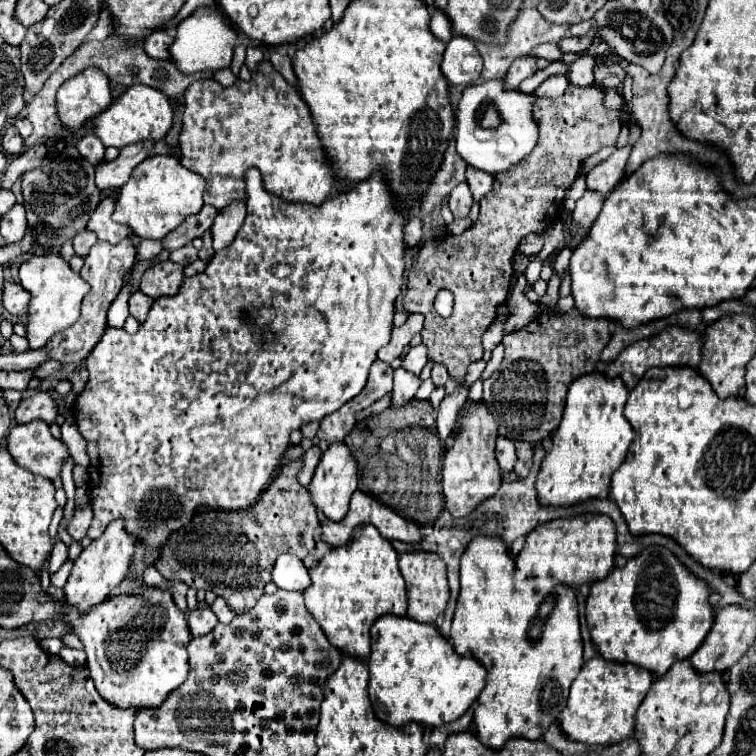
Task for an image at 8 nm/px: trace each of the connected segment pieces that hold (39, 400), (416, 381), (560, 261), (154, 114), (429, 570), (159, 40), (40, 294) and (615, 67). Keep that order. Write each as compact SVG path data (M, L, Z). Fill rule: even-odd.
M33 392L29 398L21 400L17 412L15 412L15 420L19 424L27 424L31 420L45 420L47 424L51 424L59 414L59 408L55 404L55 400L49 396L49 392Z
M405 368L395 370L395 386L393 386L393 402L391 404L405 404L405 400L413 398L417 388L421 386L421 378Z
M567 244L567 246L565 246L563 250L559 250L559 254L555 256L555 262L553 262L553 268L555 268L557 272L559 272L559 276L563 276L563 272L567 270L571 254L573 254L573 248L571 248L571 244Z
M135 84L127 88L127 92L121 98L117 98L107 110L103 110L91 122L93 122L93 132L99 136L103 146L123 148L127 144L143 140L163 140L171 128L173 110L169 98L163 92L157 92L155 88L149 88L145 84Z
M413 550L399 554L399 570L407 584L409 594L409 608L407 616L417 622L435 622L437 614L445 610L449 600L449 586L447 586L447 566L445 560L435 552Z
M157 30L157 32L151 32L147 38L145 38L145 52L155 58L155 60L167 60L169 58L169 40L173 40L167 32L163 30Z
M49 252L45 256L31 256L27 262L19 266L19 280L21 286L25 286L31 292L27 340L33 350L45 346L45 342L53 334L75 324L81 312L81 302L85 294L91 292L91 286L85 284L79 272L71 270L69 262L59 252Z
M601 58L597 60L597 64L595 64L595 86L597 88L613 88L613 90L621 90L621 86L623 86L623 82L625 82L625 76L627 76L627 72L625 72L625 68L619 64L619 62L611 62L611 64L607 64L607 62L603 62Z

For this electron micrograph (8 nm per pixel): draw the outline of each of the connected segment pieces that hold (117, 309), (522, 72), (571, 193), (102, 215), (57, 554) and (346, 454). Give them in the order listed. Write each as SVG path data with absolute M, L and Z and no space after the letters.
M129 278L123 284L119 296L113 300L113 304L109 308L109 326L122 328L125 320L129 318L129 296L131 296L131 288L133 288L133 278Z
M521 56L521 58L517 58L517 60L511 64L511 68L509 68L507 76L505 76L507 88L519 86L525 78L533 76L537 70L539 70L539 68L537 68L537 58L535 58L535 56Z
M579 174L579 176L577 176L577 180L569 186L567 196L565 196L565 208L567 208L569 212L573 212L573 210L575 210L575 202L583 196L583 192L585 192L585 190L587 190L585 174Z
M103 198L103 200L99 202L97 210L93 212L87 228L93 230L99 240L117 244L117 242L121 242L123 238L129 236L129 226L113 222L113 218L111 218L113 208L115 208L115 200L113 200L113 198Z
M61 540L55 542L55 548L53 548L53 554L51 554L51 562L49 562L49 572L57 572L61 568L61 564L67 560L67 554L69 554L69 546L63 544Z
M345 442L329 444L329 448L323 452L321 462L309 484L309 492L313 496L317 510L323 512L327 518L333 518L335 522L341 520L349 510L349 500L355 490L357 490L357 460L353 458L353 454Z

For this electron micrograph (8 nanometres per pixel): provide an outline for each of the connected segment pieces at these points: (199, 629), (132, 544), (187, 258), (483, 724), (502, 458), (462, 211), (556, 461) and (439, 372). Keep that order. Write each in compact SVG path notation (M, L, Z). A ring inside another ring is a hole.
M199 606L189 614L189 630L191 636L203 636L207 632L211 632L217 624L217 616L209 606Z
M113 520L105 528L105 532L93 540L75 560L73 570L69 574L69 580L65 584L65 602L71 606L77 606L81 612L87 612L91 606L101 604L109 598L109 592L121 584L121 580L127 576L129 566L133 562L135 550L137 550L137 538L125 530L125 520Z
M187 244L187 246L183 246L183 248L173 250L171 256L169 256L169 260L177 262L177 264L181 264L181 266L187 266L187 264L191 264L191 262L197 260L197 250L195 250L191 244Z
M475 536L461 556L461 592L451 640L457 654L471 652L487 668L487 684L475 700L475 732L483 744L501 748L509 738L539 740L567 704L569 686L583 666L577 596L565 584L527 578L515 582L515 558L499 536Z
M499 436L497 438L497 450L495 450L495 454L497 454L497 462L499 462L501 470L503 472L511 472L513 466L515 466L515 460L517 460L513 440L509 440L505 436Z
M467 182L457 184L449 194L449 208L451 208L453 216L455 218L467 218L471 212L471 204L473 204L473 196L471 196Z
M591 372L585 376L579 376L577 380L571 382L569 394L567 394L567 404L563 412L563 420L559 428L553 434L551 448L547 450L541 472L537 476L535 488L539 494L541 504L551 504L551 506L571 506L587 498L599 498L609 494L609 484L613 472L623 464L627 448L635 440L635 430L623 416L623 406L627 402L629 390L625 388L625 382L617 378L607 378L603 372Z
M435 364L433 372L431 372L431 378L433 378L435 386L443 386L449 380L449 372L447 372L447 368L443 364Z

